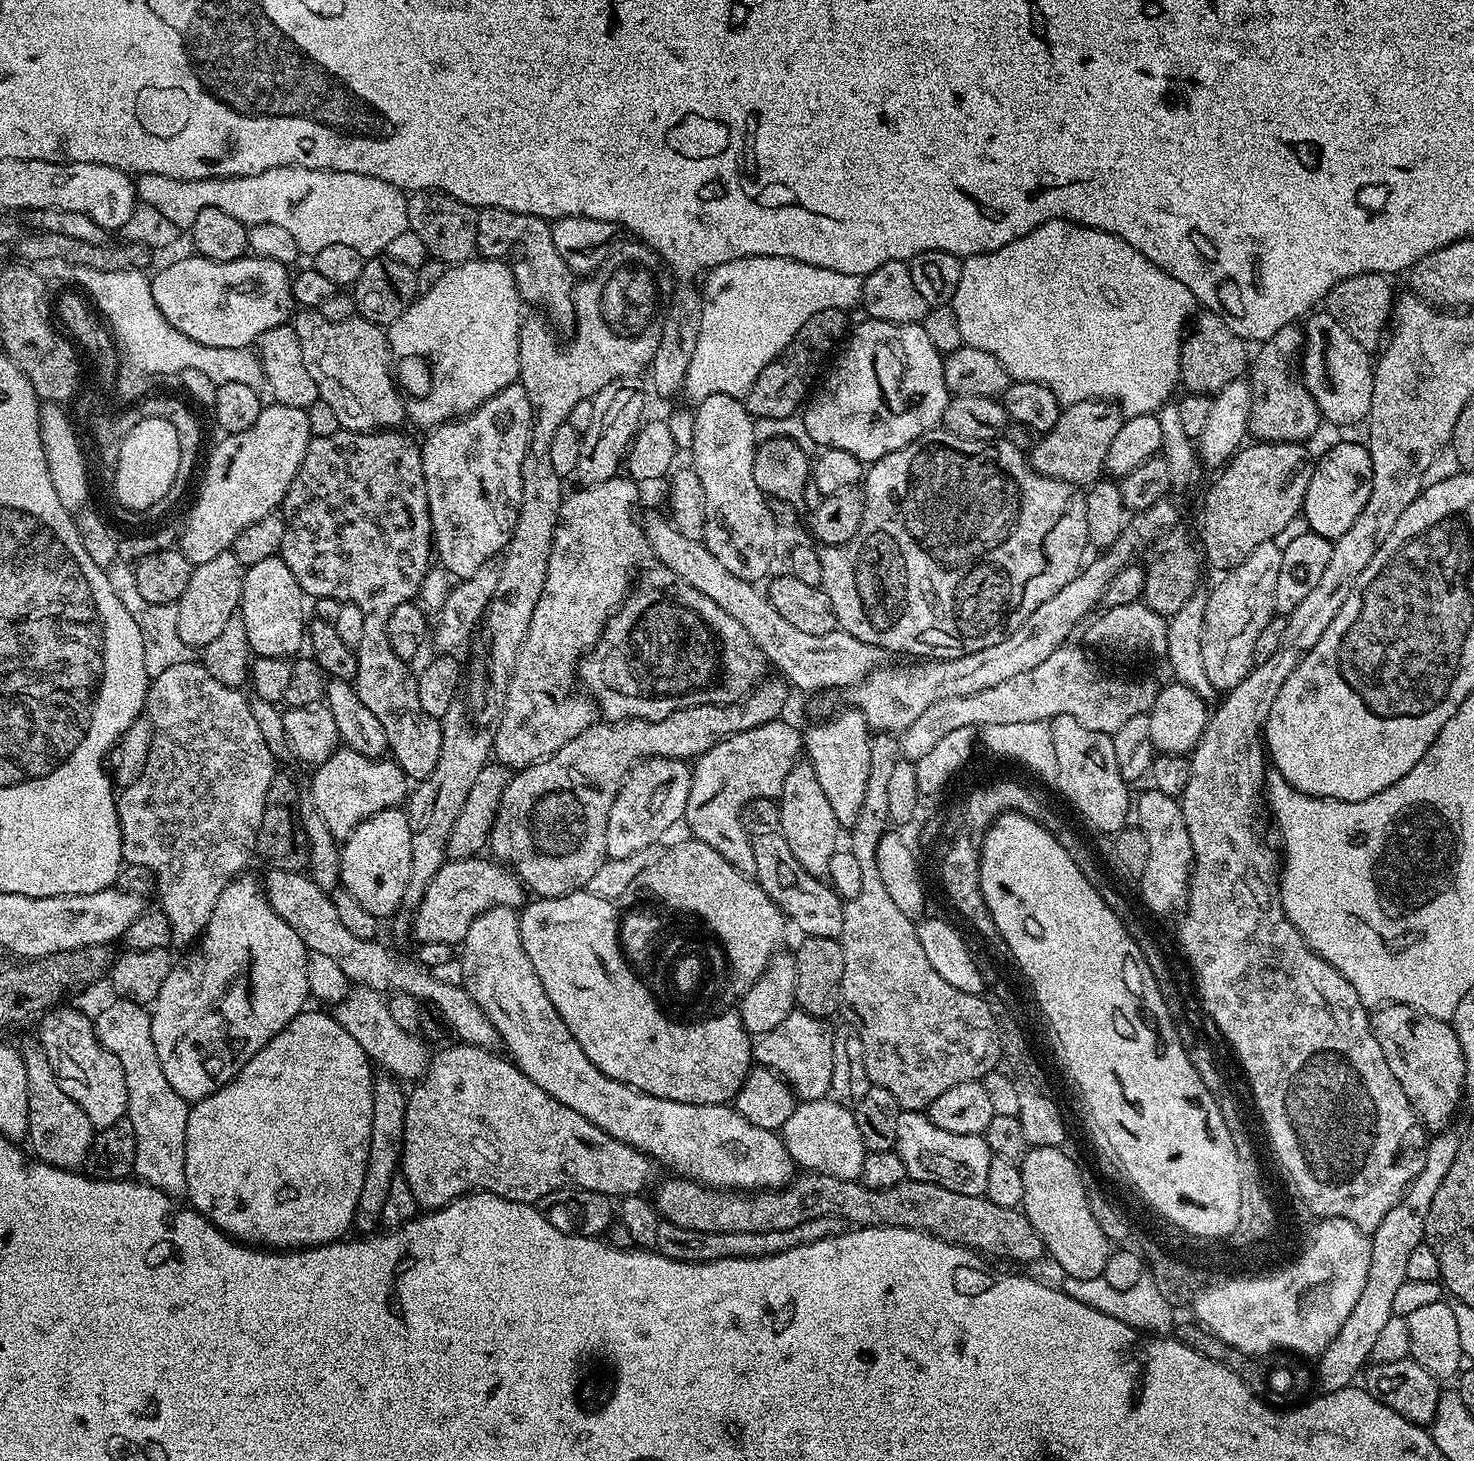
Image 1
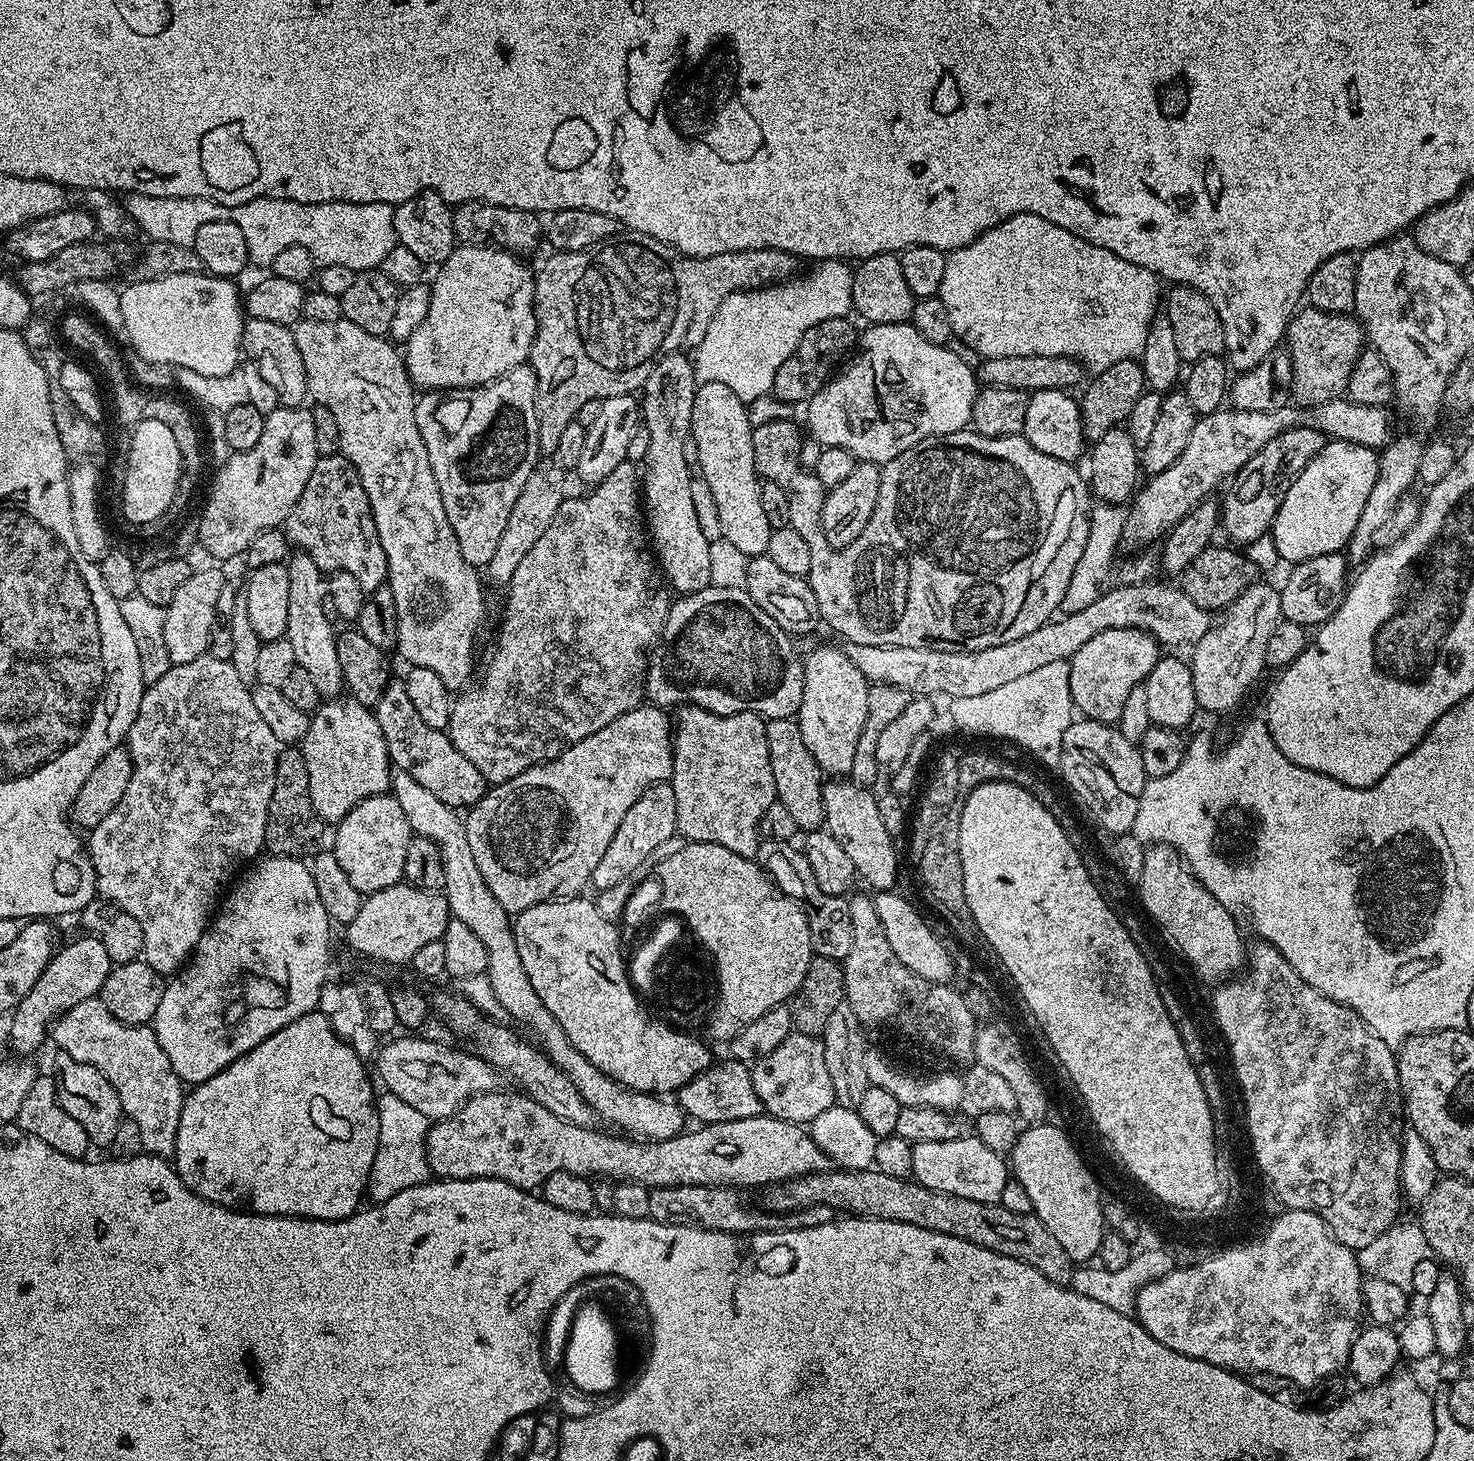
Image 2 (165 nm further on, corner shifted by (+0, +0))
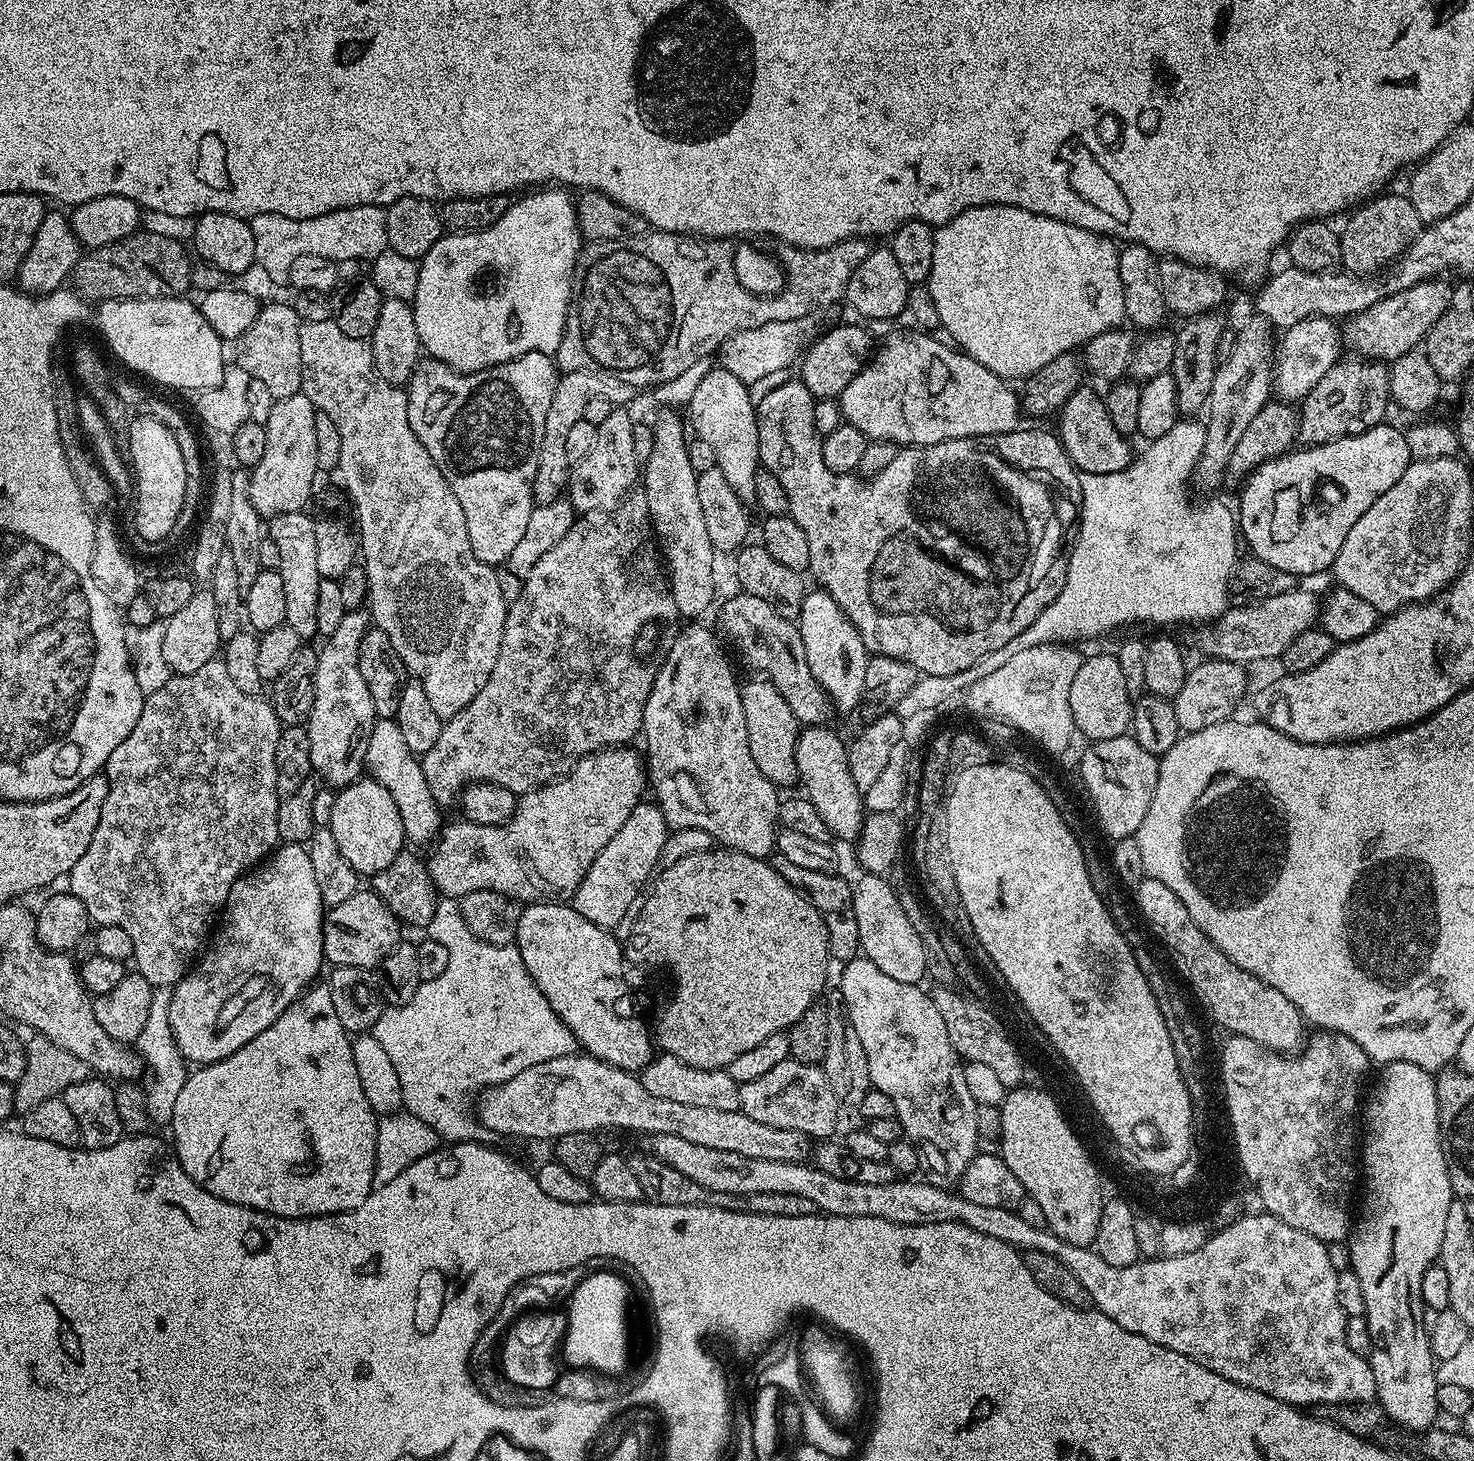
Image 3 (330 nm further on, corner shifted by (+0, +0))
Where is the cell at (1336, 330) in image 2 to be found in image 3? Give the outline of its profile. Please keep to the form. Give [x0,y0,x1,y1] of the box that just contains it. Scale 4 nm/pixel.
[1342,278,1453,362]

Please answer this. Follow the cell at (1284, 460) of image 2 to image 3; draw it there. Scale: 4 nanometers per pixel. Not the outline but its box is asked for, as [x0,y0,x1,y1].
[1296,358,1390,445]

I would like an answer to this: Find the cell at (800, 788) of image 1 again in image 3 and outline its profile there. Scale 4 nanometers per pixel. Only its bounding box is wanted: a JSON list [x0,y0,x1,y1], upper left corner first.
[740,678,802,790]

